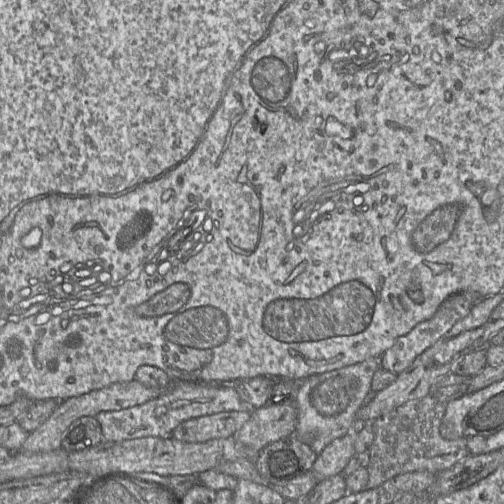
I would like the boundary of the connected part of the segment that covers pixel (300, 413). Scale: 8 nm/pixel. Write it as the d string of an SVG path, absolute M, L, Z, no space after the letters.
M377 359L367 360L299 381L294 386L292 397L297 409L294 435L319 455L333 440L351 432L357 413L371 391L372 377L379 367Z

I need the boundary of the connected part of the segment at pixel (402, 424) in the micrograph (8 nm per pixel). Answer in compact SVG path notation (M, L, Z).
M425 396L398 406L371 422L374 441L368 450L367 489L376 488L407 472L427 471L438 474L470 455L467 438L448 440L441 436L440 426L445 407L444 403Z

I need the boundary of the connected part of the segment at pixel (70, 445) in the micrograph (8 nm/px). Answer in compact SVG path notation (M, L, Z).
M94 416L75 420L63 435L62 447L67 451L81 451L103 442L101 425Z

